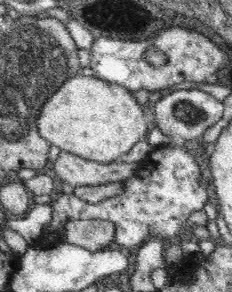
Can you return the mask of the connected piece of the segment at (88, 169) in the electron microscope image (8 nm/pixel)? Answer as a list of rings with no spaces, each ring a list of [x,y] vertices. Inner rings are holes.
[[[68,152],[62,154],[62,160],[56,168],[50,162],[50,170],[54,176],[64,180],[72,188],[78,188],[78,186],[106,188],[112,184],[124,184],[126,180],[138,176],[136,166],[120,164],[120,160],[116,160],[112,164],[98,164],[98,162],[90,162],[90,160],[84,160],[80,156],[68,154]]]

